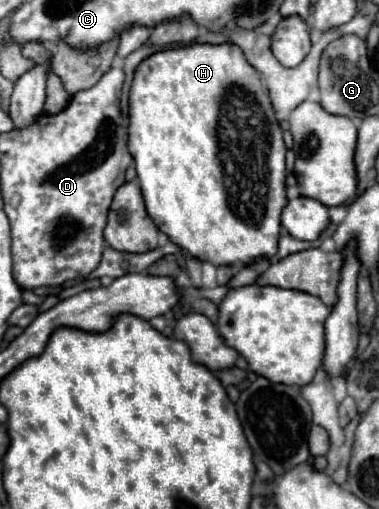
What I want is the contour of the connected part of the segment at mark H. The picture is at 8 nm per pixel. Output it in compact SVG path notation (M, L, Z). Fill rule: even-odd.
M223 43L223 45L189 45L183 49L169 49L169 51L159 51L145 59L137 71L135 79L131 85L131 95L129 95L129 141L127 147L135 159L135 169L137 169L137 179L143 191L145 207L153 223L157 225L159 231L163 231L177 247L185 249L191 257L199 261L207 261L213 265L233 265L233 263L243 263L249 265L253 259L267 257L271 259L277 253L279 237L281 237L281 211L287 205L287 189L285 189L285 143L283 143L283 131L273 115L271 99L267 91L261 85L259 73L247 63L243 51L237 45Z

